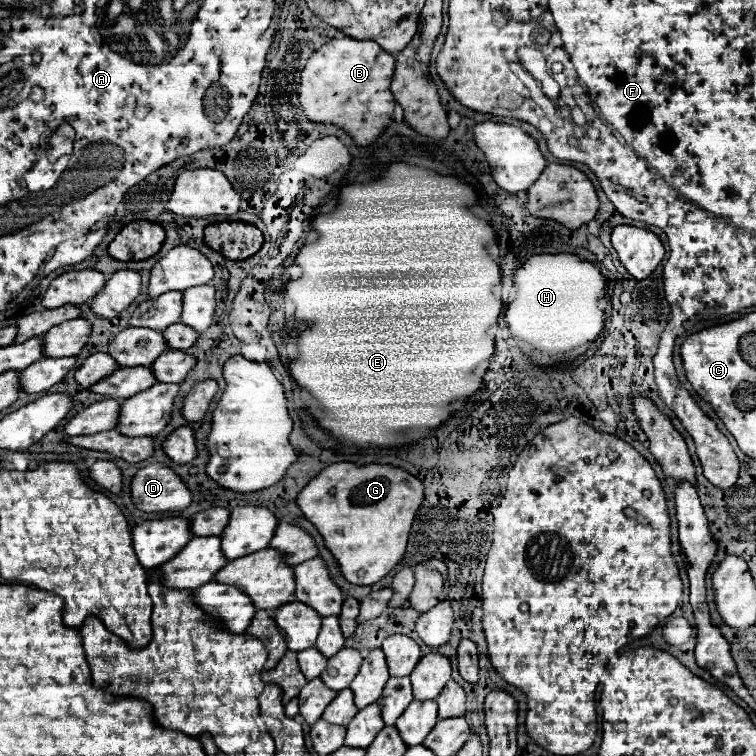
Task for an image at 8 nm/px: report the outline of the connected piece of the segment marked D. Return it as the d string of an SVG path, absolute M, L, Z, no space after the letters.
M162 463L138 469L130 483L130 495L144 513L178 513L192 503L192 493L182 479Z

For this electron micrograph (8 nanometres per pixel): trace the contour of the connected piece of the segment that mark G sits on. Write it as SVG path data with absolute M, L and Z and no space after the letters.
M334 463L322 469L296 497L296 505L304 517L318 529L324 545L334 555L340 573L352 585L372 585L380 581L390 569L398 565L406 551L410 527L414 515L424 499L424 487L418 477L406 473L404 469L390 465L366 465L358 467L354 463Z

